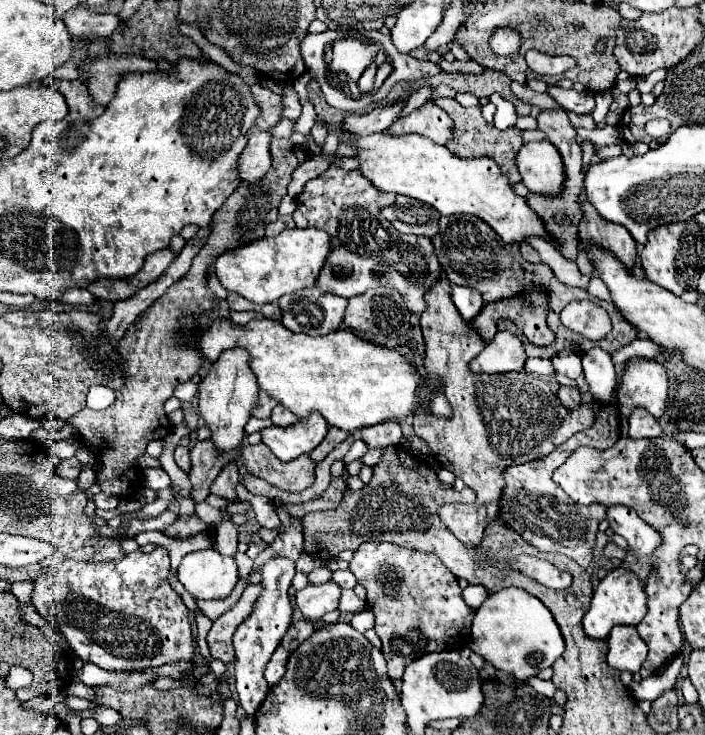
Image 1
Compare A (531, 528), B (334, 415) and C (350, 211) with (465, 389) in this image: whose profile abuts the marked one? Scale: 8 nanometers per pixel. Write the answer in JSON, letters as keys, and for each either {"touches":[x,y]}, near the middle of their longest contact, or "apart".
{"A":{"touches":[539,458]},"B":{"touches":[419,396]},"C":{"touches":[426,294]}}

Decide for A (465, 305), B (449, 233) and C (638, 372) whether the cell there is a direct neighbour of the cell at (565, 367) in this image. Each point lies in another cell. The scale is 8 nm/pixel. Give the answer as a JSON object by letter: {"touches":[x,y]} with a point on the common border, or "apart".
{"A":"apart","B":{"touches":[571,351]},"C":"apart"}

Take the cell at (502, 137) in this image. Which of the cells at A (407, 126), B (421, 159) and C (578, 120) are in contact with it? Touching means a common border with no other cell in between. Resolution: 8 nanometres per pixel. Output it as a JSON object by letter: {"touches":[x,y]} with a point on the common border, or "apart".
{"A":{"touches":[448,115]},"B":{"touches":[479,157]},"C":"apart"}

